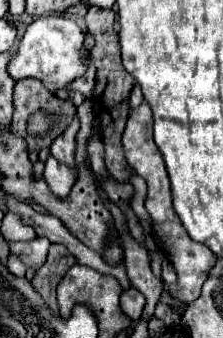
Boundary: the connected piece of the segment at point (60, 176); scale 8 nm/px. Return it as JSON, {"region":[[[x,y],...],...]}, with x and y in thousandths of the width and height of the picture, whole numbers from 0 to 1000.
{"region":[[[238,459],[211,464],[202,476],[202,536],[220,536],[220,553],[247,565],[247,577],[300,577],[345,530],[345,494],[318,500],[283,482],[265,482]]]}

